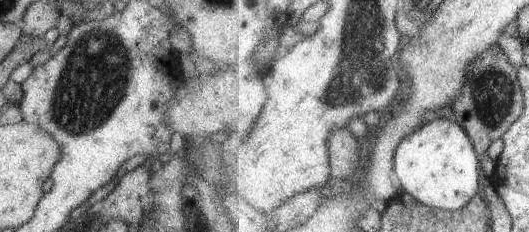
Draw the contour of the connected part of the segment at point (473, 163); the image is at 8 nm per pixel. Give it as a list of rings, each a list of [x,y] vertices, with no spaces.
[[[436,118],[426,122],[421,128],[408,134],[398,146],[395,153],[395,179],[406,194],[414,196],[424,205],[446,211],[461,210],[474,196],[483,191],[480,160],[473,139],[465,127],[457,120]]]

